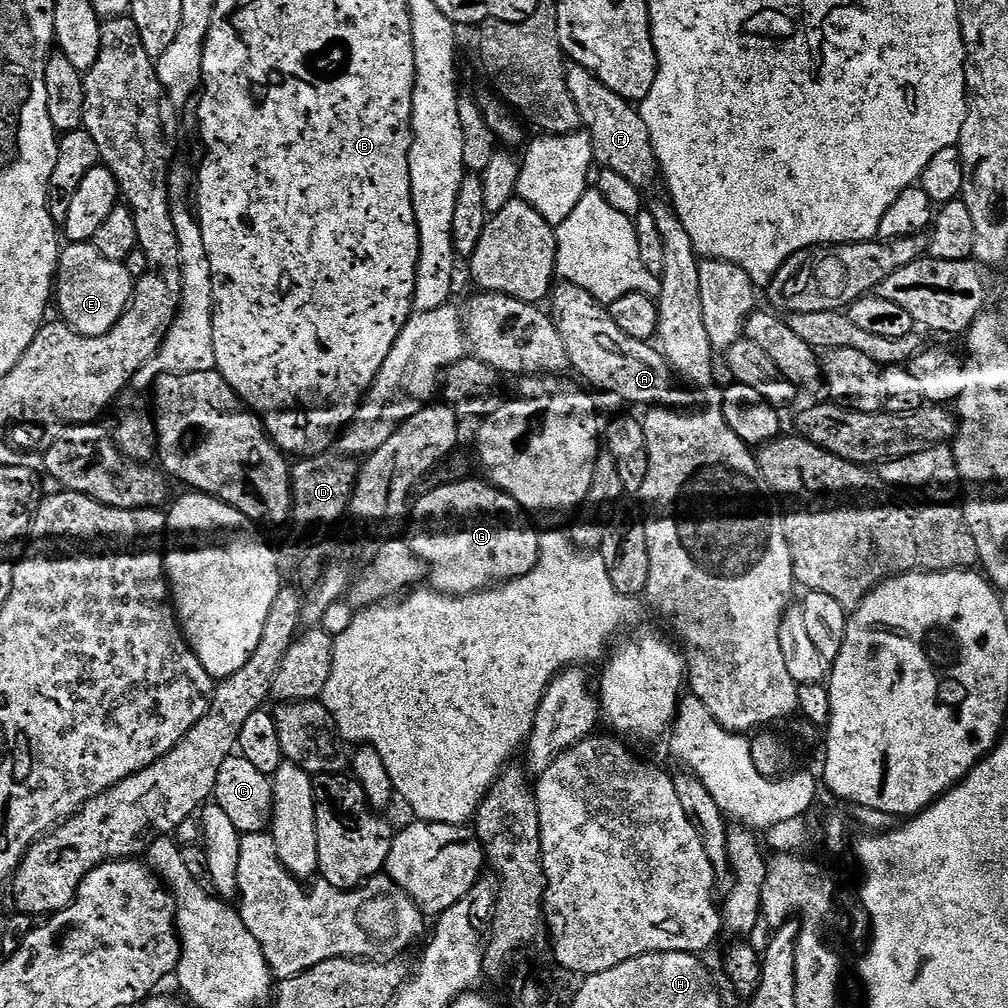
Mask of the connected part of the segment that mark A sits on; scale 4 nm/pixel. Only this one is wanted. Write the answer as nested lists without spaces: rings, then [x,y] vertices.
[[[557,283],[550,296],[551,304],[550,312],[558,326],[558,334],[562,334],[562,342],[566,342],[571,371],[576,371],[575,375],[585,385],[593,384],[588,386],[601,388],[628,404],[648,404],[644,406],[663,406],[673,410],[684,410],[691,405],[688,404],[692,400],[687,392],[689,389],[676,388],[672,367],[659,347],[647,340],[630,338],[630,334],[624,333],[618,322],[614,322],[611,311],[582,290],[582,286]]]

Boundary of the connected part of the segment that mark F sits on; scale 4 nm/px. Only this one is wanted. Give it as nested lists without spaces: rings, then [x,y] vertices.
[[[581,64],[567,65],[566,86],[578,114],[583,131],[588,132],[593,142],[593,158],[597,165],[609,168],[616,176],[621,176],[632,188],[652,188],[658,184],[661,175],[656,151],[650,138],[646,122],[642,122],[639,111],[629,101],[622,99],[610,86],[606,86],[590,70]]]

